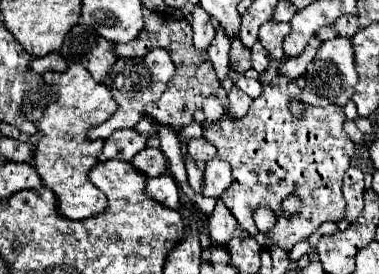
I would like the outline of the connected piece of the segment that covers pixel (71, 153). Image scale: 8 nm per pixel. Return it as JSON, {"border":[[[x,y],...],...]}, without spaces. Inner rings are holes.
{"border":[[[70,65],[64,73],[44,73],[46,89],[32,89],[24,95],[20,111],[26,121],[34,123],[42,131],[42,139],[34,147],[34,167],[42,179],[42,185],[50,189],[56,197],[56,207],[60,217],[80,221],[96,215],[106,205],[106,197],[88,183],[88,169],[96,165],[102,141],[88,141],[86,133],[92,125],[106,121],[116,111],[116,101],[102,83],[92,81],[90,73],[82,65]]]}

